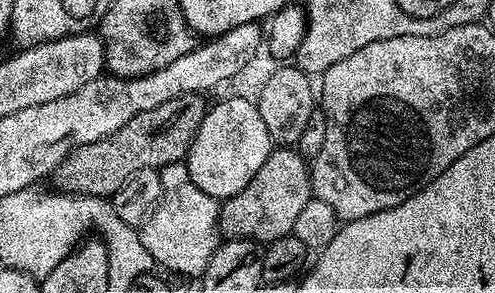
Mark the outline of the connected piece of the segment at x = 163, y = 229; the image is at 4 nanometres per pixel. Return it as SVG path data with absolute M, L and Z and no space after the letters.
M180 162L160 168L159 177L161 178L161 202L157 202L151 217L143 223L142 228L138 229L141 242L145 246L145 250L149 250L149 254L153 254L156 265L160 269L164 268L167 272L176 272L179 276L202 277L203 271L209 266L209 258L213 258L213 254L219 249L221 243L220 201L205 194L205 190L201 190L201 186L197 186L197 182L193 182L193 178L189 178L186 163Z

